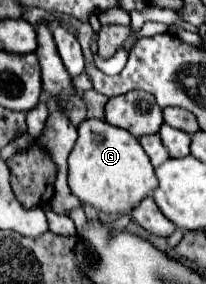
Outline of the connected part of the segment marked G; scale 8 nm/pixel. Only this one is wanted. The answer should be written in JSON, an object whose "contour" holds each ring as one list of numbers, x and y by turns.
{"contour":[[84,120,78,126,78,140,68,158,68,186,84,204,106,214,122,214,124,210,132,210,146,194,158,188,158,180,150,158,130,132,110,126,104,120]]}

